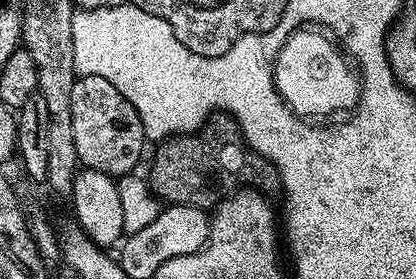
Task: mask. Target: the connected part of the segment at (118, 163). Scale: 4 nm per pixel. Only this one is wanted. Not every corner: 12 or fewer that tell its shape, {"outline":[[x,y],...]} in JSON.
{"outline":[[100,76],[73,82],[80,165],[122,178],[143,156],[137,110]]}

